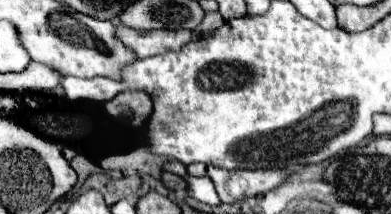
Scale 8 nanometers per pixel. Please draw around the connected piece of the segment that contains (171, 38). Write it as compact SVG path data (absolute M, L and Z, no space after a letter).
M116 26L116 34L118 38L132 48L138 58L146 58L146 56L156 56L164 50L180 50L186 42L190 42L190 32L188 30L152 30L148 34L138 34L138 30L126 28L126 26Z

